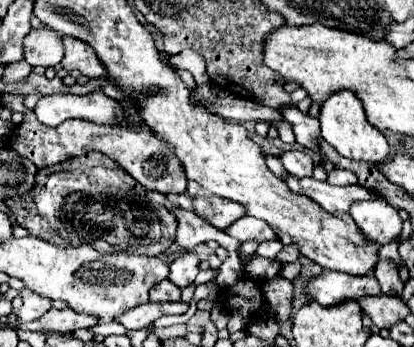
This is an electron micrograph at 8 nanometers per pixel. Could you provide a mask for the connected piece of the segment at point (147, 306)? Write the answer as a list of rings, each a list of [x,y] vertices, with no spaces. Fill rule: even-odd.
[[[177,301],[177,303],[143,303],[141,307],[133,307],[129,311],[125,311],[123,315],[117,317],[115,323],[123,325],[125,329],[143,329],[143,327],[151,327],[151,323],[155,319],[159,319],[161,315],[183,315],[189,309],[187,303]]]

